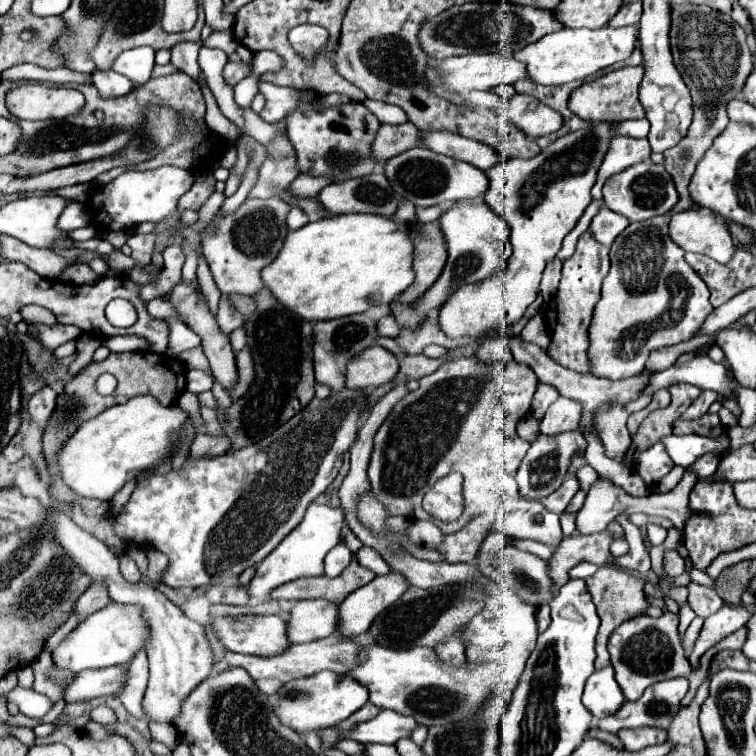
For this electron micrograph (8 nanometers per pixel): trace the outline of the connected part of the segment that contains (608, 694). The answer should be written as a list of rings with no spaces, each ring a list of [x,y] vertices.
[[[613,667],[597,669],[585,683],[585,693],[583,693],[583,705],[593,713],[595,719],[613,715],[621,703],[625,701],[621,687],[617,685],[613,677]]]

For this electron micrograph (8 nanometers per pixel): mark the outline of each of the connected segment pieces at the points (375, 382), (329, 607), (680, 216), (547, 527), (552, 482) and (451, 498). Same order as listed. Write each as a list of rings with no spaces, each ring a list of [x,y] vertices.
[[[371,345],[353,357],[349,369],[345,373],[345,385],[349,389],[363,387],[379,387],[389,383],[399,371],[399,361],[393,353],[379,345]]]
[[[325,599],[297,601],[289,615],[289,639],[293,643],[317,641],[333,635],[339,625],[339,605]]]
[[[707,209],[673,213],[669,221],[669,237],[681,249],[709,255],[719,263],[727,263],[735,253],[735,241],[725,219]]]
[[[505,497],[489,533],[505,533],[509,539],[533,539],[557,547],[561,543],[559,515],[547,511],[537,501]]]
[[[569,431],[569,433],[557,433],[557,435],[539,435],[533,443],[531,449],[527,451],[525,459],[521,461],[521,467],[517,471],[517,483],[521,495],[527,499],[541,499],[553,493],[557,487],[561,487],[571,461],[575,455],[585,453],[587,441],[581,431]]]
[[[459,473],[447,475],[433,485],[425,499],[423,499],[423,509],[441,521],[455,521],[463,513],[463,477]]]

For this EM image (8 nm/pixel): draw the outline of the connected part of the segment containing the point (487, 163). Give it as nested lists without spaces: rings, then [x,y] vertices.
[[[421,131],[421,143],[435,153],[465,161],[465,163],[469,163],[481,171],[487,171],[487,169],[491,169],[491,165],[497,165],[503,161],[495,149],[481,145],[479,141],[461,137],[459,133]]]

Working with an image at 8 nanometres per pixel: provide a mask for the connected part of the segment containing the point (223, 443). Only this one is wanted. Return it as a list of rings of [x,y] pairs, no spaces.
[[[197,433],[189,457],[191,459],[203,459],[203,457],[215,457],[223,455],[231,447],[231,441],[227,437],[211,437],[207,433]]]

